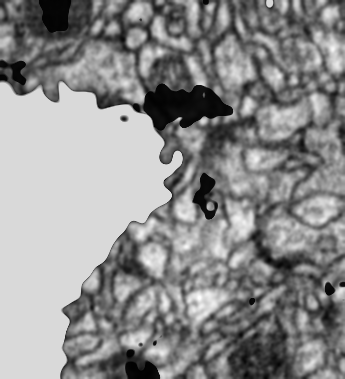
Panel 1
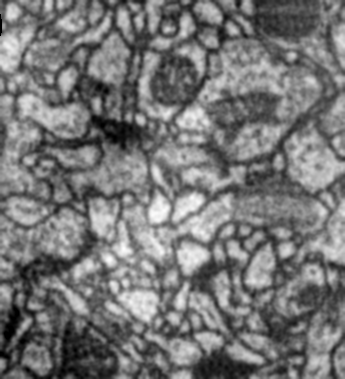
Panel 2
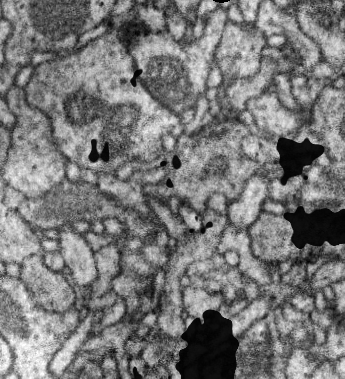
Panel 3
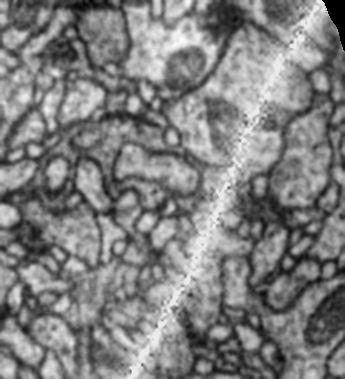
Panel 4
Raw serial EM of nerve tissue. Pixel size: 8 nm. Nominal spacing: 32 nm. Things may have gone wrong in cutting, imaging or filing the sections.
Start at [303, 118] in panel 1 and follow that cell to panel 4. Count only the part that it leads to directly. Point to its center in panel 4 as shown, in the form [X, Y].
[82, 96]

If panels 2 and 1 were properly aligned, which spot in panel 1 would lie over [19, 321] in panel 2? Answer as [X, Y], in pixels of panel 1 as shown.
[325, 321]

